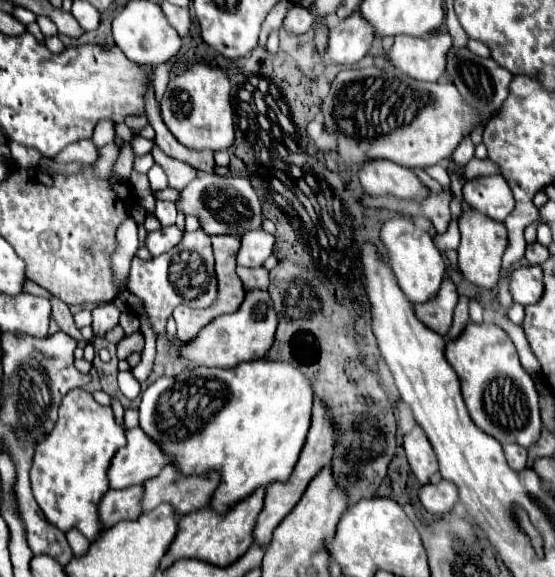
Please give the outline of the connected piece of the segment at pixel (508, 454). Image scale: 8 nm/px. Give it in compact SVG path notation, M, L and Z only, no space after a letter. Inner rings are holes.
M505 444L503 446L505 450L505 458L507 458L507 464L513 468L513 470L523 470L527 466L527 450L523 446L515 446L515 444Z

